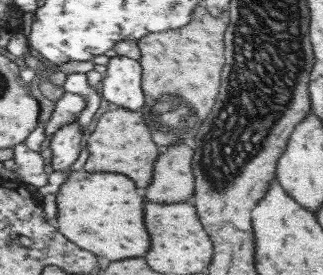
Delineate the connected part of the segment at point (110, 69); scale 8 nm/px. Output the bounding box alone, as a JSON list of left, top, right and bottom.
[101,54,144,111]

